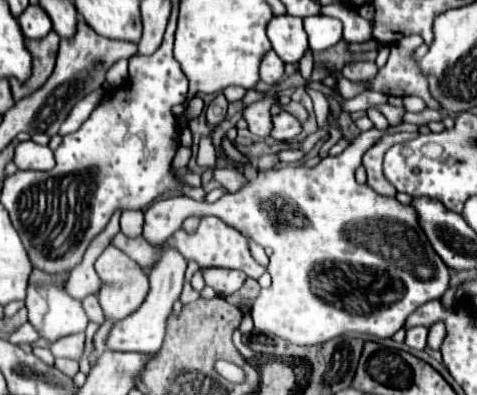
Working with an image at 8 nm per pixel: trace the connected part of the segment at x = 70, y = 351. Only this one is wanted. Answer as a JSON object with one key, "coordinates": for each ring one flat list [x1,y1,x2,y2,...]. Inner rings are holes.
{"coordinates":[[74,334,74,336,66,336,62,340,56,340,54,344,50,344,52,354,58,358,72,358,76,362,80,362,80,358,84,356,84,344,86,344,86,336]]}

